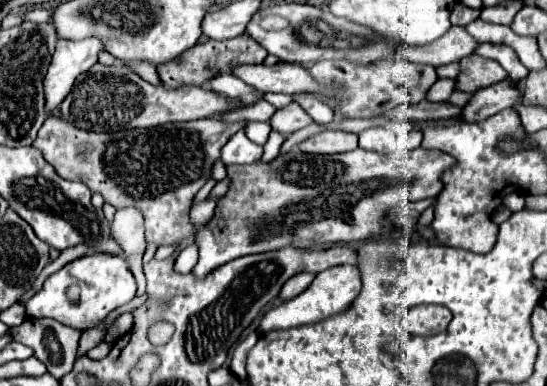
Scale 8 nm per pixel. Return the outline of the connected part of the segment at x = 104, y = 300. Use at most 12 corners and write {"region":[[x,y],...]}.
{"region":[[90,254],[48,276],[26,302],[30,318],[52,318],[104,342],[104,324],[136,296],[126,262]]}

